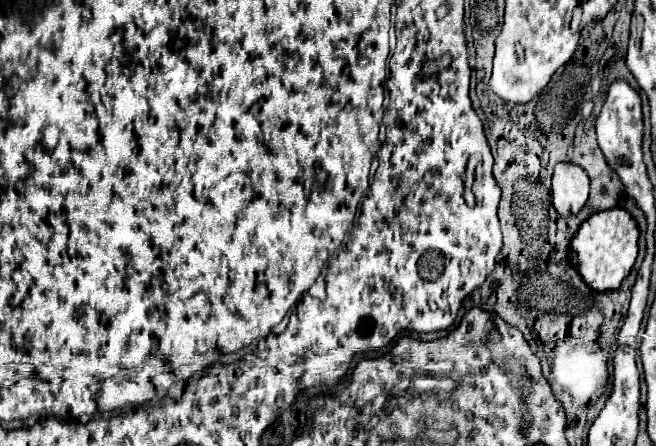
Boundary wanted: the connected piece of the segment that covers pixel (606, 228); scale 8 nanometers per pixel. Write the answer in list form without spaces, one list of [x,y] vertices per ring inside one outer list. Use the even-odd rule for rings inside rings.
[[[612,208],[604,212],[594,212],[576,230],[570,240],[572,266],[578,270],[582,280],[596,292],[618,290],[622,280],[630,274],[638,254],[638,226],[634,218],[622,210]]]

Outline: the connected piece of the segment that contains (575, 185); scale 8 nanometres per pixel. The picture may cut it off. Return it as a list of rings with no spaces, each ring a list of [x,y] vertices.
[[[558,162],[552,176],[552,204],[560,216],[578,214],[588,200],[588,174],[572,162]]]

